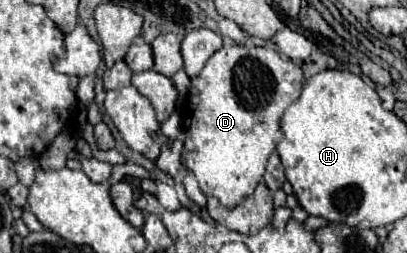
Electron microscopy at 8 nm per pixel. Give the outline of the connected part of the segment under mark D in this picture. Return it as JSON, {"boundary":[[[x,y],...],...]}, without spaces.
{"boundary":[[[242,44],[222,46],[216,50],[200,76],[192,78],[188,92],[188,112],[184,114],[184,148],[186,148],[186,168],[194,172],[198,184],[206,196],[214,196],[228,210],[238,206],[248,198],[256,184],[266,172],[266,162],[282,140],[280,120],[286,106],[298,100],[304,86],[302,68],[290,60],[282,60],[276,50],[268,48],[246,48]]]}

